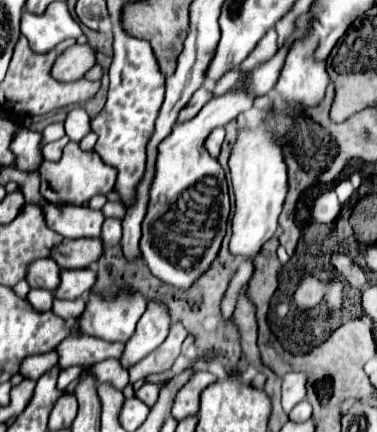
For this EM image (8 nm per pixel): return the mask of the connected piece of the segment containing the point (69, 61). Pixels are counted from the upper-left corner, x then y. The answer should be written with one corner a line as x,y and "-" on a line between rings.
74,44
70,48
66,48
52,66
52,78
60,80
60,82
72,82
84,76
86,70
90,70
94,66
94,50
90,46
80,46

